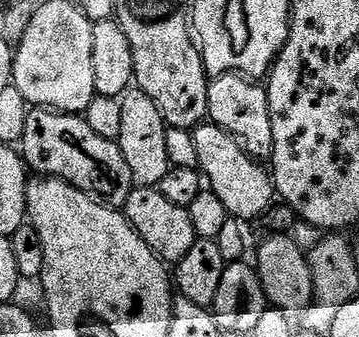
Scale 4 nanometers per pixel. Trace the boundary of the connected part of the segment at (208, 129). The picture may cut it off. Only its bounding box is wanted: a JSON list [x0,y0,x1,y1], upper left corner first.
[193,122,275,222]

